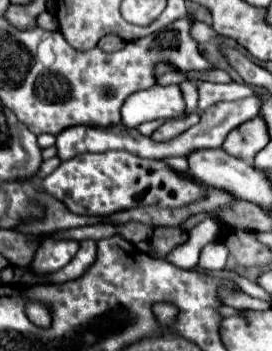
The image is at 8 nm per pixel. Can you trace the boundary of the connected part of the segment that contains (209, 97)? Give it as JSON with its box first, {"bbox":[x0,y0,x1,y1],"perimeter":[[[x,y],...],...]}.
{"bbox":[195,81,255,113],"perimeter":[[[195,81],[195,83],[199,83],[199,113],[215,105],[217,101],[245,99],[255,93],[249,85],[239,85],[239,83],[229,83],[229,85],[217,85],[207,81]]]}

